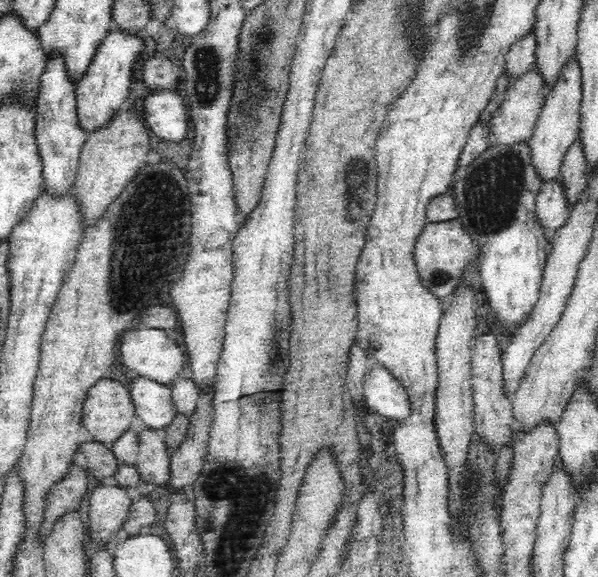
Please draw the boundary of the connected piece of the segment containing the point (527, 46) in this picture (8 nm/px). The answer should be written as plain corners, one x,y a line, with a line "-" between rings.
533,31
512,44
505,65
505,71
512,75
511,81
536,66
536,48
537,41

